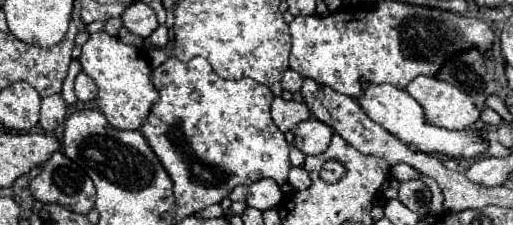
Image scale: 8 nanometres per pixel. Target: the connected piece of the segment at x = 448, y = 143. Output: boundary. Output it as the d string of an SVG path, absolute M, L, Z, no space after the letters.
M363 85L363 97L359 99L361 109L379 125L383 125L389 133L393 133L399 141L411 145L413 149L419 149L423 153L443 153L453 159L473 159L487 151L489 141L481 137L479 129L463 129L463 131L449 131L443 127L435 127L425 121L423 107L403 89L397 89L393 85Z

